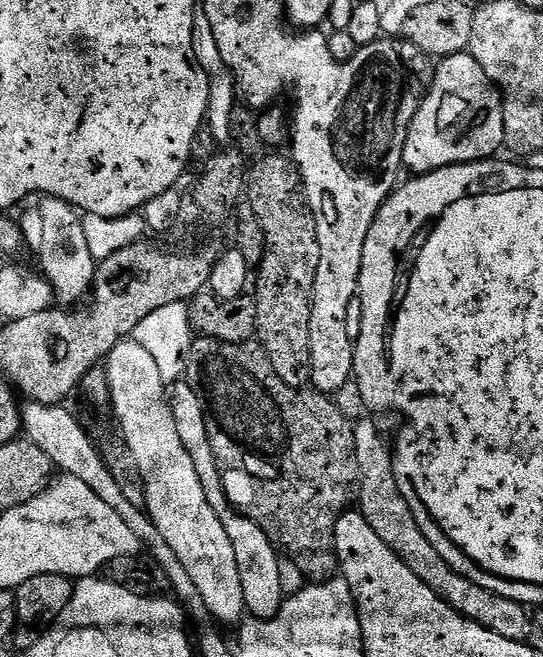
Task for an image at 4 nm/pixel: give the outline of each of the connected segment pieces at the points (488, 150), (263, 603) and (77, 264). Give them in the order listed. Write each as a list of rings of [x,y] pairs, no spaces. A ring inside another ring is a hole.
[[[468,52],[443,57],[435,65],[432,82],[425,91],[419,110],[414,114],[414,122],[410,122],[403,167],[407,171],[409,168],[409,173],[423,174],[451,164],[472,164],[475,160],[487,160],[495,157],[499,153],[496,151],[504,147],[504,101],[486,70],[482,70],[482,66],[478,66],[476,59]]]
[[[177,382],[171,385],[170,403],[178,438],[182,438],[182,446],[186,446],[186,454],[190,454],[194,470],[198,470],[198,482],[202,482],[202,490],[206,490],[206,502],[210,502],[214,514],[218,514],[226,530],[226,538],[230,538],[234,546],[234,562],[238,562],[238,578],[242,578],[242,598],[247,615],[257,620],[273,620],[286,599],[278,578],[278,562],[281,557],[264,531],[249,516],[243,516],[229,504],[224,485],[220,482],[220,468],[206,434],[204,407],[196,391],[187,382]]]
[[[45,196],[39,202],[40,242],[36,249],[40,262],[38,268],[50,282],[55,301],[68,308],[81,303],[81,299],[89,295],[97,263],[88,250],[79,211],[53,196]]]

